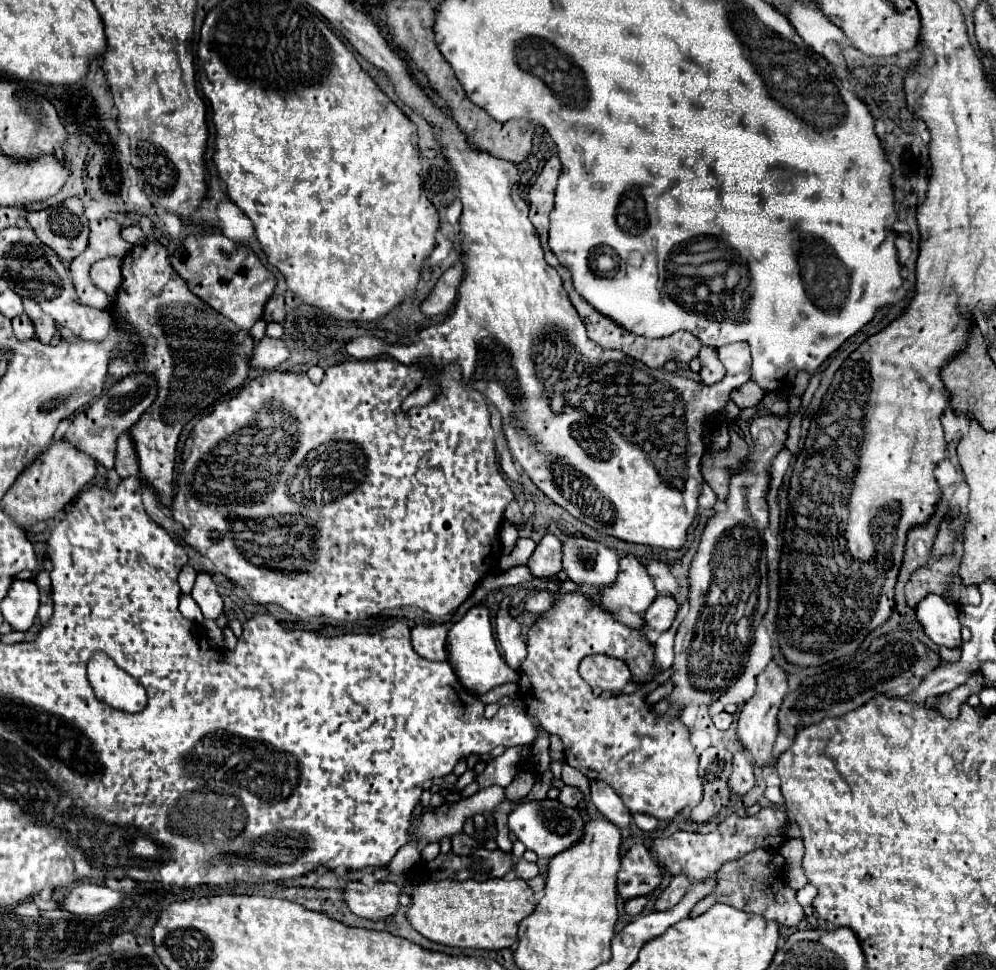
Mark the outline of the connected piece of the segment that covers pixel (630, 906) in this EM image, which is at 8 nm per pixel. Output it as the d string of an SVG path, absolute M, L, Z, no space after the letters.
M645 896L636 897L630 900L627 900L624 905L626 913L630 916L639 914L644 910L648 903L648 899Z

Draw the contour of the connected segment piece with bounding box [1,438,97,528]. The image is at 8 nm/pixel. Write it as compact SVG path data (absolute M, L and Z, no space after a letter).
M53 440L41 456L29 464L23 474L17 476L15 484L9 488L9 492L3 498L3 510L13 516L15 522L19 522L23 528L31 528L39 520L53 518L57 510L61 510L67 502L71 502L97 474L97 462L89 454L77 450L71 442Z

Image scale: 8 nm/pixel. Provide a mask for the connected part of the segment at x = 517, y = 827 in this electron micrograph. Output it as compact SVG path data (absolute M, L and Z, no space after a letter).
M519 800L507 818L507 826L515 836L533 850L539 858L551 858L561 850L569 848L583 834L583 820L575 808L563 806L559 800Z

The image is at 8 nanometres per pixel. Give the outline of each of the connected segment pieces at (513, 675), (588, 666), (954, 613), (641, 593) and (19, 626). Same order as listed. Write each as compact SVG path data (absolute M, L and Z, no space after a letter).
M485 606L471 608L459 622L453 624L453 628L447 634L447 662L453 666L457 678L471 694L485 694L505 682L519 680L519 674L505 664L497 650L489 622L489 612Z
M595 654L581 660L581 678L591 688L601 688L605 692L623 690L631 682L631 672L625 662L606 654Z
M927 594L917 604L917 622L923 632L937 644L947 648L961 646L959 610L943 596Z
M623 556L619 566L617 580L611 586L599 588L595 600L611 614L619 612L619 608L645 612L653 602L653 596L657 596L645 566L633 556Z
M15 580L1 602L3 618L13 630L29 630L39 610L39 588L33 580Z

